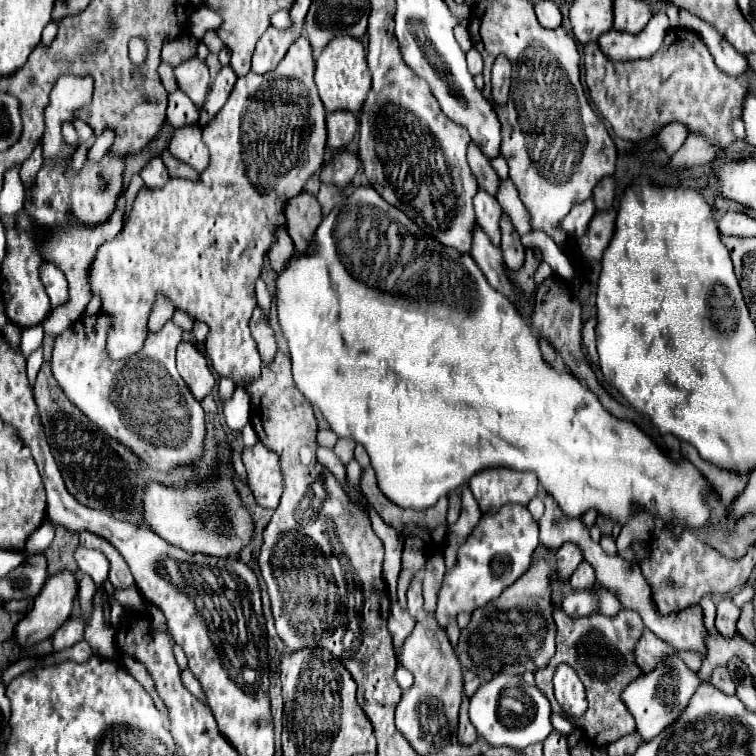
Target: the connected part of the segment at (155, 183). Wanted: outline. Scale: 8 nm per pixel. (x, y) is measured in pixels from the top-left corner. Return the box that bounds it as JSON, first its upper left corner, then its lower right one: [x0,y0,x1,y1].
[139,156,170,188]

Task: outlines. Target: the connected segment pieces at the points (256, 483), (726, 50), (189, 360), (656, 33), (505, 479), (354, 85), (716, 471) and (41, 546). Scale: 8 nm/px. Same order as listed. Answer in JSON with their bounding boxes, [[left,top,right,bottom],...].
[[242,442,284,508],[680,10,750,76],[178,342,216,400],[598,10,670,62],[470,470,538,512],[316,38,370,114],[680,442,748,504],[24,526,54,554]]

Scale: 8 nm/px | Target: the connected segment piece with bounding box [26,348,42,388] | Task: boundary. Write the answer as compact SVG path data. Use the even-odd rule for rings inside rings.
M38 348L26 362L28 362L28 382L30 382L30 388L34 388L38 370L40 370L40 366L42 366L42 348Z

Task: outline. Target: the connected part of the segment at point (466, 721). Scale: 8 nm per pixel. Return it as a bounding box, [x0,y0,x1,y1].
[458,696,478,744]

